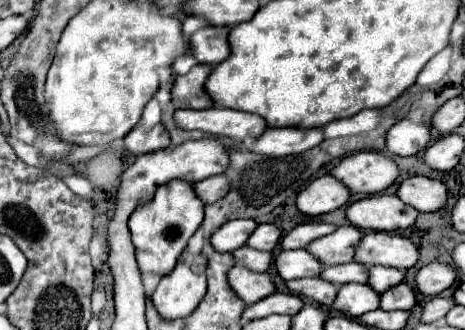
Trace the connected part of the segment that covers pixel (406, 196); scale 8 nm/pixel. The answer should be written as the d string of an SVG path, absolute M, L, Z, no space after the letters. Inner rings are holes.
M410 176L398 186L396 196L418 212L436 212L446 204L448 192L446 184L442 184L440 180L426 176Z

